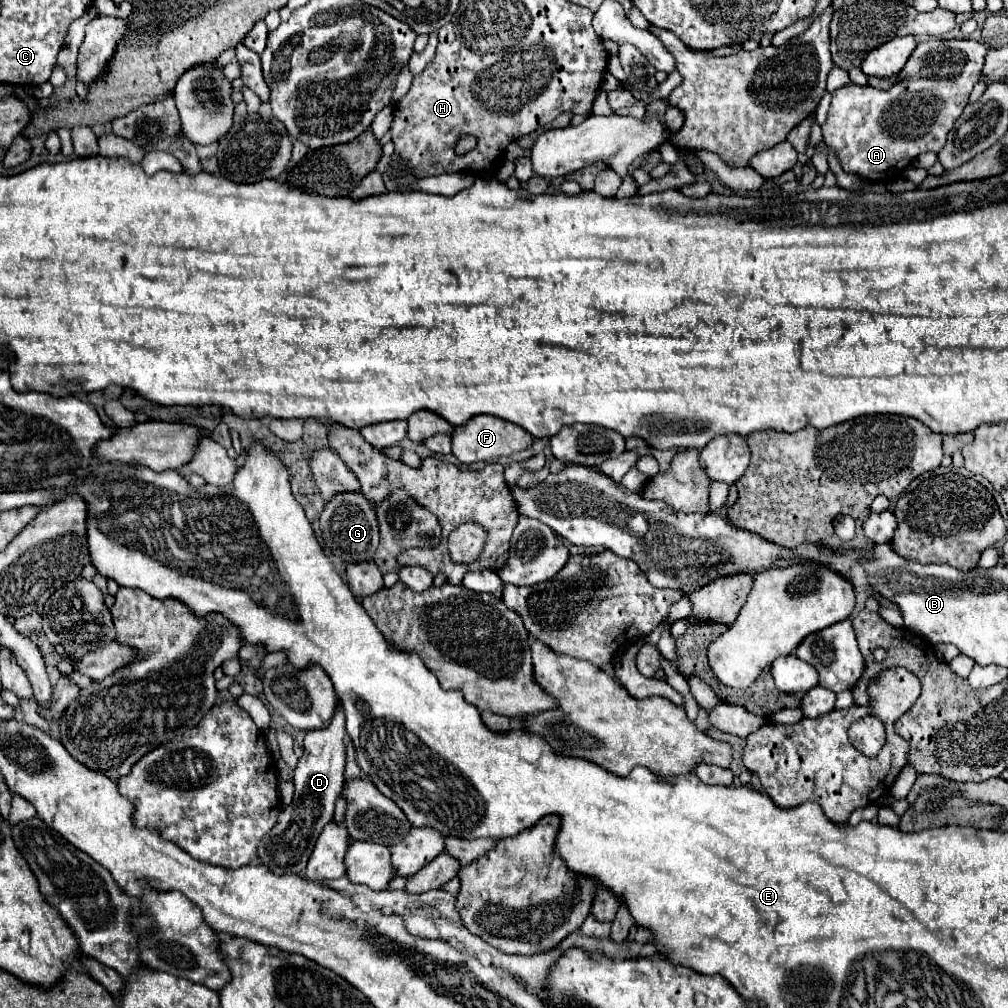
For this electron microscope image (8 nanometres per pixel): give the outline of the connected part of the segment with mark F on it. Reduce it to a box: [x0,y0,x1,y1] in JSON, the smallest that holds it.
[452,415,532,463]

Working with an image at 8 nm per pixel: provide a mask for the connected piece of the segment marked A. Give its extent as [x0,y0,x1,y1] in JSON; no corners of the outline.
[822,39,986,181]

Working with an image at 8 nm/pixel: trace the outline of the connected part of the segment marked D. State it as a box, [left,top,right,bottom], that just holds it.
[258,705,346,873]

